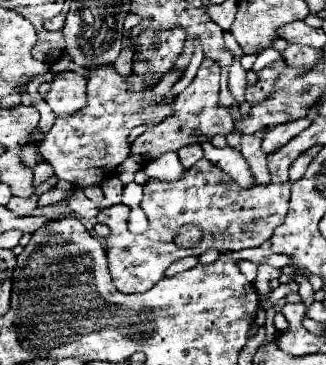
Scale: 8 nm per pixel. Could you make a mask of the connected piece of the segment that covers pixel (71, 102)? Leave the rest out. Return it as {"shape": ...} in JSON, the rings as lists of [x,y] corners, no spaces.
{"shape":[[[65,73],[51,81],[51,91],[43,97],[55,115],[73,115],[87,105],[87,79],[79,73]]]}

